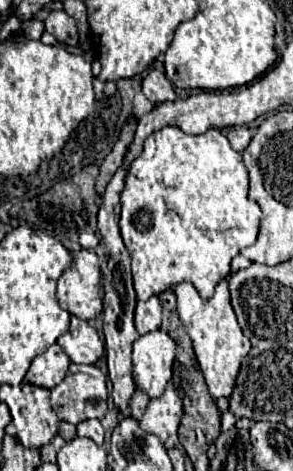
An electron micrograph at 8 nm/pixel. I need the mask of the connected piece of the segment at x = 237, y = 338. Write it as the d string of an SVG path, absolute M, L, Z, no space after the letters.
M228 278L218 282L214 296L208 300L200 298L198 290L190 282L180 282L174 288L174 294L178 298L180 320L188 332L188 336L192 338L194 354L196 354L198 366L206 378L206 384L208 384L212 398L220 398L220 396L228 398L234 388L240 364L246 358L246 354L250 352L250 340L244 338L240 324L236 320L236 314L232 310L232 304L230 304Z

